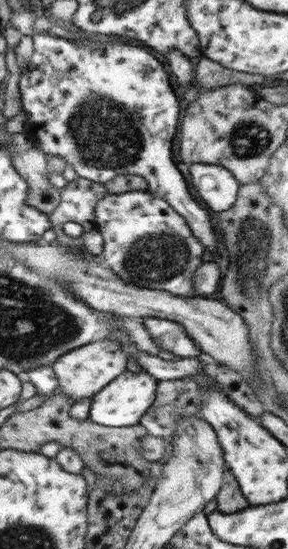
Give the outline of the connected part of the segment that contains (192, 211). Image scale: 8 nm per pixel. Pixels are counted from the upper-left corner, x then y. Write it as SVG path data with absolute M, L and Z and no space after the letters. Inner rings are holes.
M40 33L34 36L33 39L35 42L35 51L30 66L27 66L20 82L23 110L29 114L29 119L27 120L25 128L25 138L28 140L34 140L34 144L36 144L36 147L42 152L52 156L62 157L67 163L70 163L79 174L79 177L76 180L70 181L63 189L61 189L61 203L59 204L59 208L50 215L50 220L53 225L52 229L56 232L56 245L70 245L71 247L76 247L79 253L86 255L89 259L100 259L100 257L87 252L87 249L85 248L85 238L83 238L83 236L85 235L85 232L90 232L97 228L96 205L105 196L110 195L109 190L103 184L109 183L116 175L135 174L148 181L150 192L164 197L164 200L167 200L172 205L172 208L176 209L176 212L179 212L184 216L184 219L186 219L190 224L192 232L195 233L196 238L206 247L207 257L212 257L214 252L218 250L218 235L216 236L216 229L214 229L214 224L212 224L212 214L210 214L210 212L208 212L208 210L206 210L206 208L204 208L204 206L202 206L202 204L200 204L200 202L190 194L190 188L188 188L188 184L186 184L186 178L184 178L184 174L180 172L178 164L174 162L172 146L174 146L174 138L176 138L176 134L178 134L178 122L180 122L180 100L178 100L178 96L176 96L176 92L174 92L174 88L172 88L172 84L170 84L170 76L168 76L166 68L162 66L162 62L160 62L154 54L150 54L146 48L130 46L130 44L120 44L120 42L116 42L116 40L96 44L96 42L100 41L92 41L91 38L88 40L92 42L91 45L93 45L93 47L88 47L88 45L75 42L71 39L66 39L66 37L56 37L52 34ZM65 222L79 223L83 227L84 232L78 237L67 236L62 233L64 232L64 228L62 228L62 226L64 226Z

